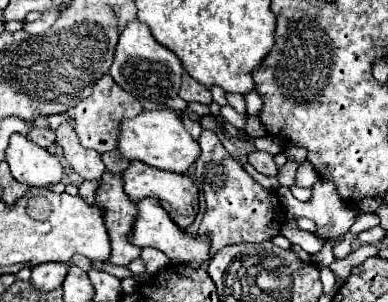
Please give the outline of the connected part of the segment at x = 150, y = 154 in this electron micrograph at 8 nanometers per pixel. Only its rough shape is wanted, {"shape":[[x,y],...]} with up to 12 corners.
{"shape":[[146,110],[120,128],[128,160],[176,174],[200,156],[174,110]]}

